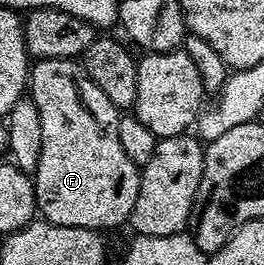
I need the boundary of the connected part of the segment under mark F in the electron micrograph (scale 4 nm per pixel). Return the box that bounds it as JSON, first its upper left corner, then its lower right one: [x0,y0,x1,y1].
[29,58,140,232]

